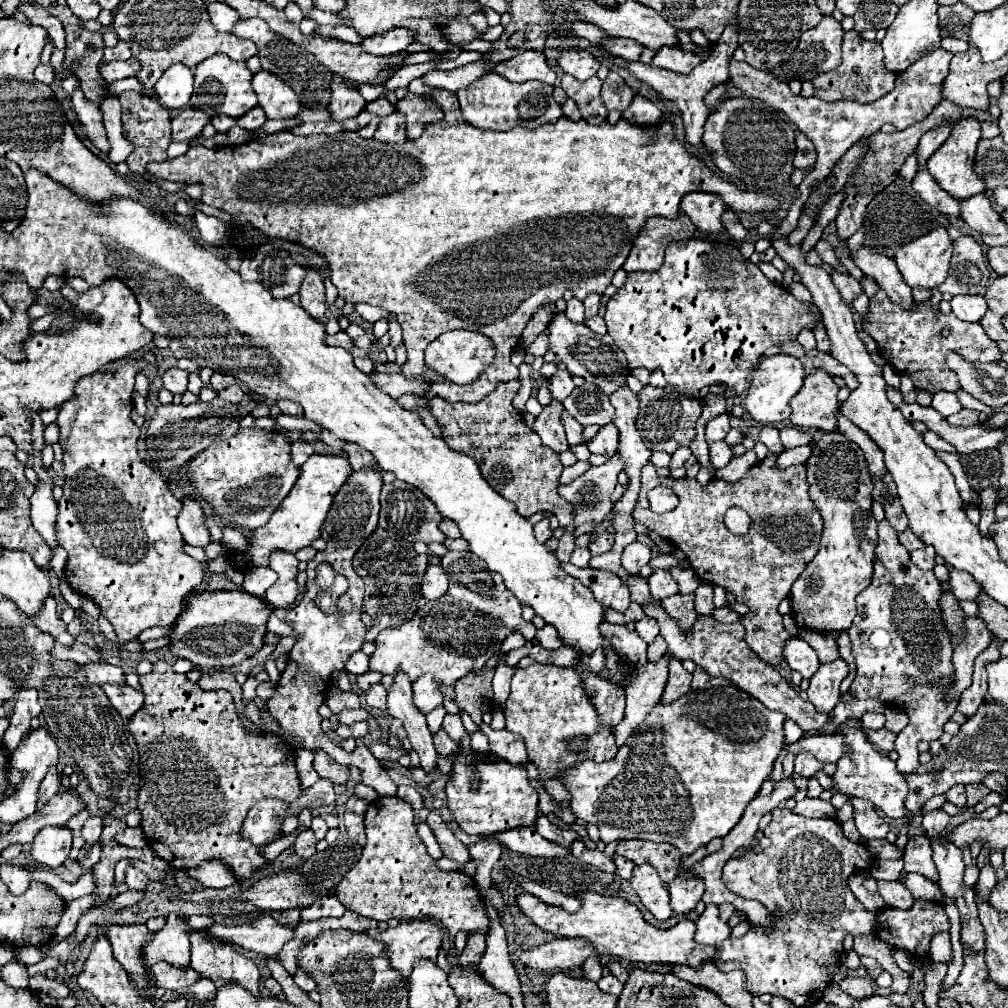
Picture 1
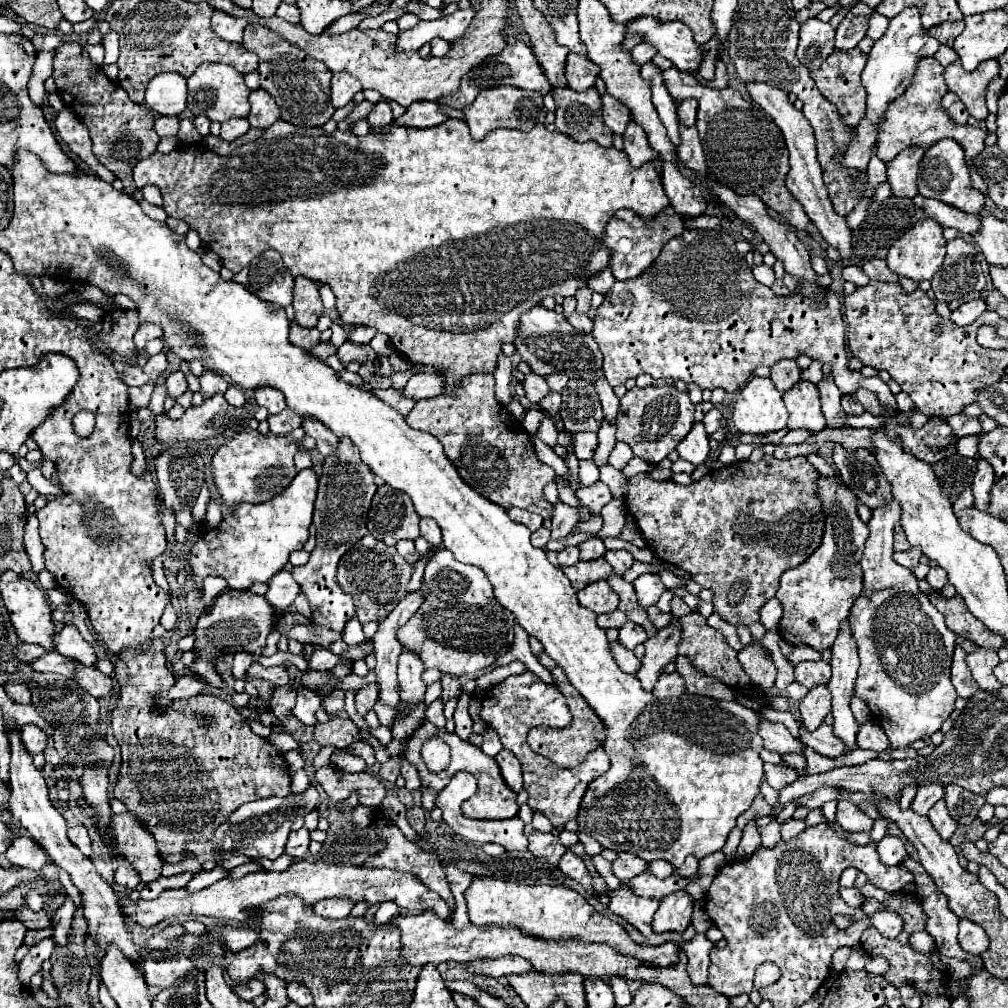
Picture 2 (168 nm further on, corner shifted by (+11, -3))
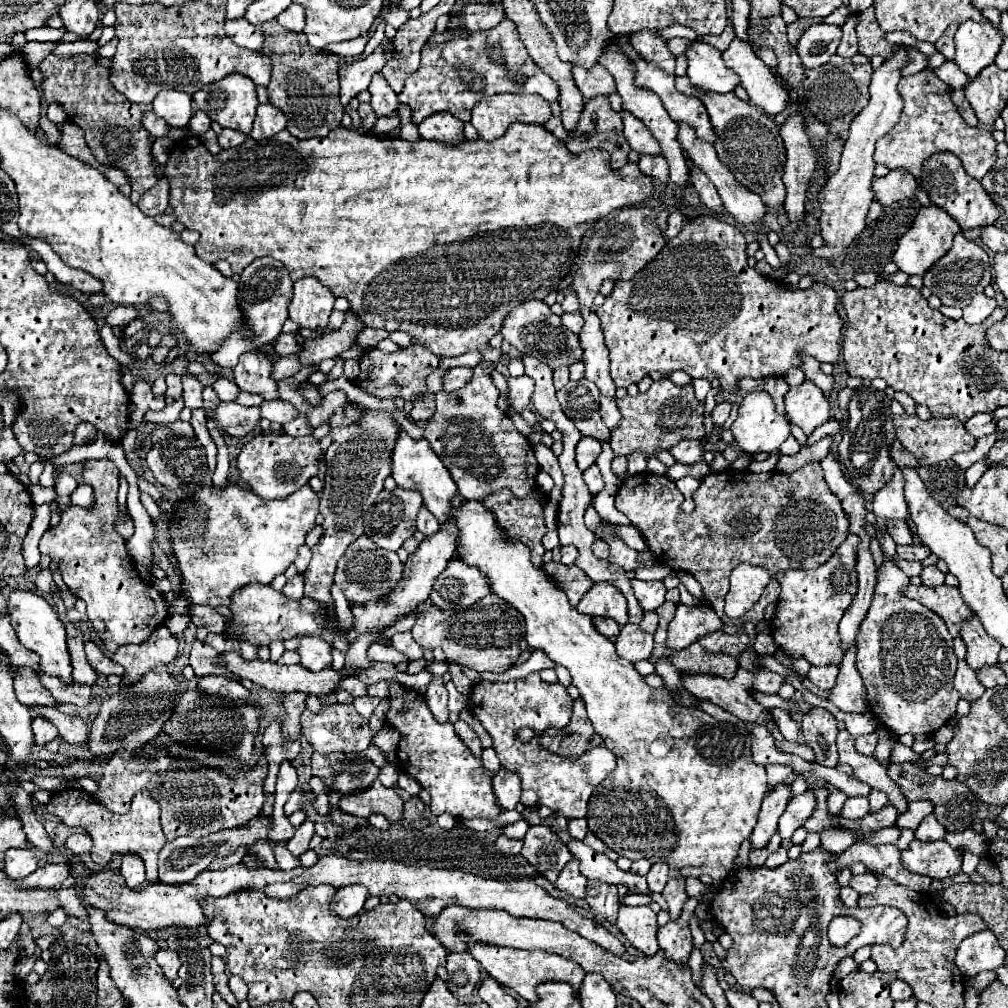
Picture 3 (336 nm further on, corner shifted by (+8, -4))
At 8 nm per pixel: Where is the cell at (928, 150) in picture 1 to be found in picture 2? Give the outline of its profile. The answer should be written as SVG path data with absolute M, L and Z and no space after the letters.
M912 145L888 163L888 183L894 195L914 197L918 193L916 179L918 179L918 163L922 155L924 155L924 149Z

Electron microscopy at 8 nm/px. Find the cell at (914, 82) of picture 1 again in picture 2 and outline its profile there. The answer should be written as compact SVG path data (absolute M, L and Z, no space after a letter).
M926 57L918 63L918 71L914 73L914 79L910 83L910 87L890 103L880 127L878 127L878 157L882 161L892 161L902 149L906 149L908 145L920 145L924 149L928 149L934 141L940 141L942 137L952 137L956 139L964 151L966 151L966 159L968 159L968 167L970 167L970 177L972 177L972 185L982 191L984 195L988 195L986 183L980 175L976 175L972 171L970 159L982 151L984 145L984 137L986 137L986 129L980 127L972 127L972 125L956 125L950 121L950 117L942 111L940 107L940 99L942 95L946 95L946 83L942 79L942 71L944 67L934 59L934 57Z

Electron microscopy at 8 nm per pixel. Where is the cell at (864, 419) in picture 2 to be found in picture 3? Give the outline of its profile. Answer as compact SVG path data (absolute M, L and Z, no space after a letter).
M827 420L823 426L819 426L819 428L807 438L807 444L815 444L819 438L831 436L831 434L837 434L837 432L841 432L841 422L839 422L839 420Z

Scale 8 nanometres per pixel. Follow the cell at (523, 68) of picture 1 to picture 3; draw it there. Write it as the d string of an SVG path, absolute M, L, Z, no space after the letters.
M453 12L451 20L447 24L447 30L451 32L451 38L447 42L435 42L435 44L425 44L421 50L421 64L419 68L405 80L405 88L399 94L399 102L411 108L411 122L419 126L427 116L437 114L437 112L451 112L463 122L471 120L471 108L483 100L483 96L493 96L493 94L539 94L549 102L557 102L559 98L559 86L533 62L533 58L527 54L525 44L519 40L519 32L511 20L503 20L497 28L493 30L479 30L479 32L469 32L463 22L459 20L459 14Z

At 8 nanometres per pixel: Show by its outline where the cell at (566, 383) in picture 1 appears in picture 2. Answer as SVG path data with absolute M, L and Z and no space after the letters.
M530 373L524 377L524 389L526 389L526 397L532 405L540 403L550 393L546 379L542 375L536 375L536 373Z

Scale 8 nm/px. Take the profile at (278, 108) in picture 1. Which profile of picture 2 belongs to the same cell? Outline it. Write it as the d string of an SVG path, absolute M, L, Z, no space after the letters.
M262 87L254 89L250 93L250 115L248 121L252 127L264 127L268 129L280 119L280 109L270 93L266 93Z

